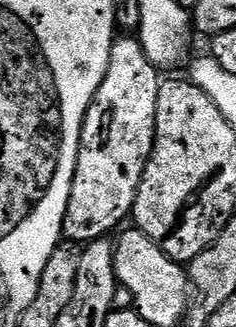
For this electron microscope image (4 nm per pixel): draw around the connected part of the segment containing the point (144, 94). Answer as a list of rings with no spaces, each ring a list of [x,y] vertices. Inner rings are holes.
[[[116,38],[105,77],[83,119],[75,176],[63,218],[64,240],[86,245],[110,236],[110,231],[134,212],[137,189],[155,141],[160,82],[160,72],[146,59],[138,38]]]

